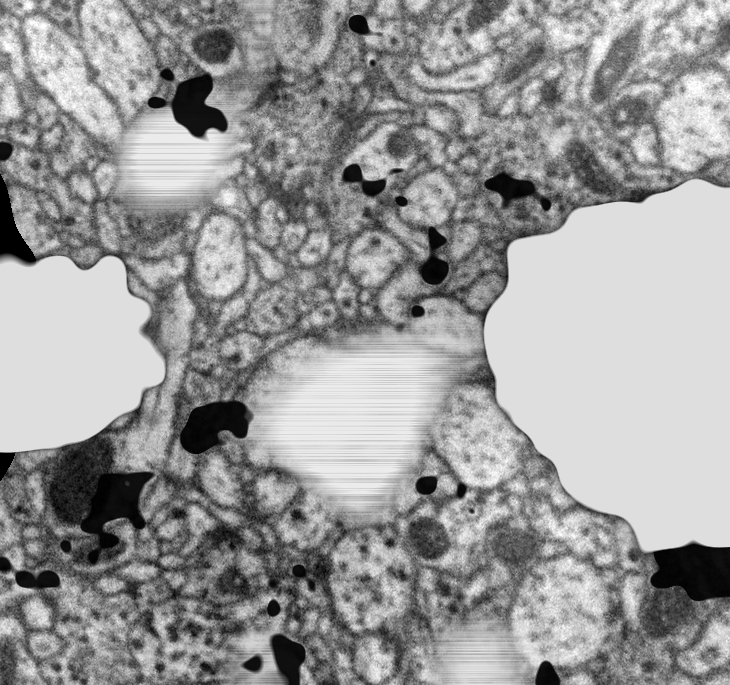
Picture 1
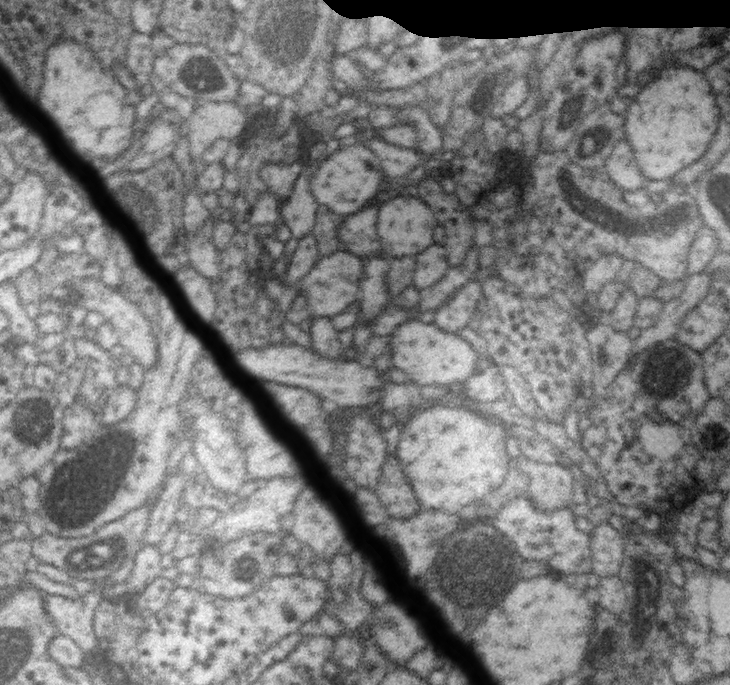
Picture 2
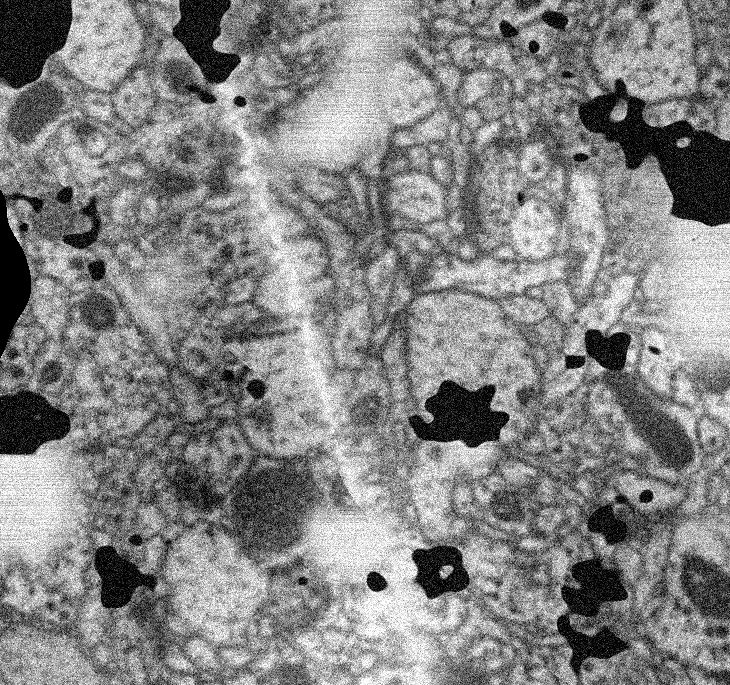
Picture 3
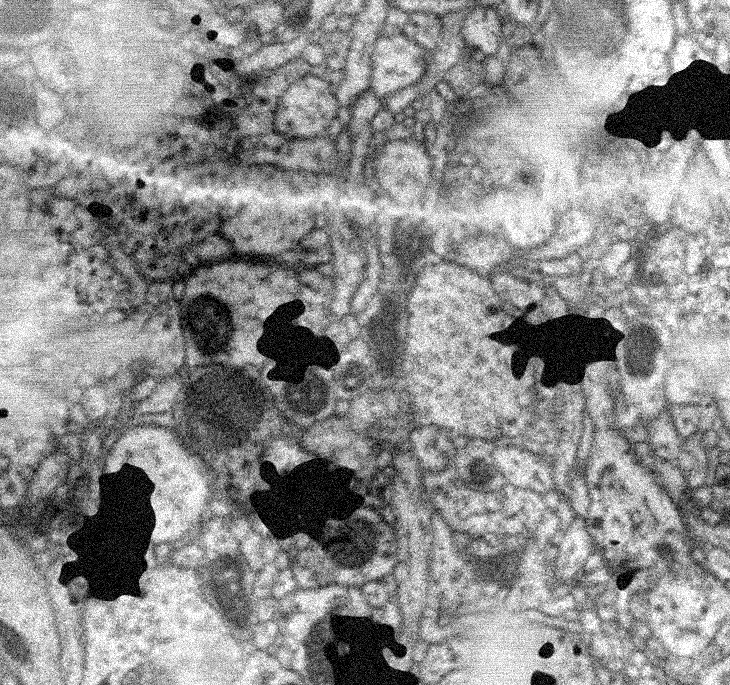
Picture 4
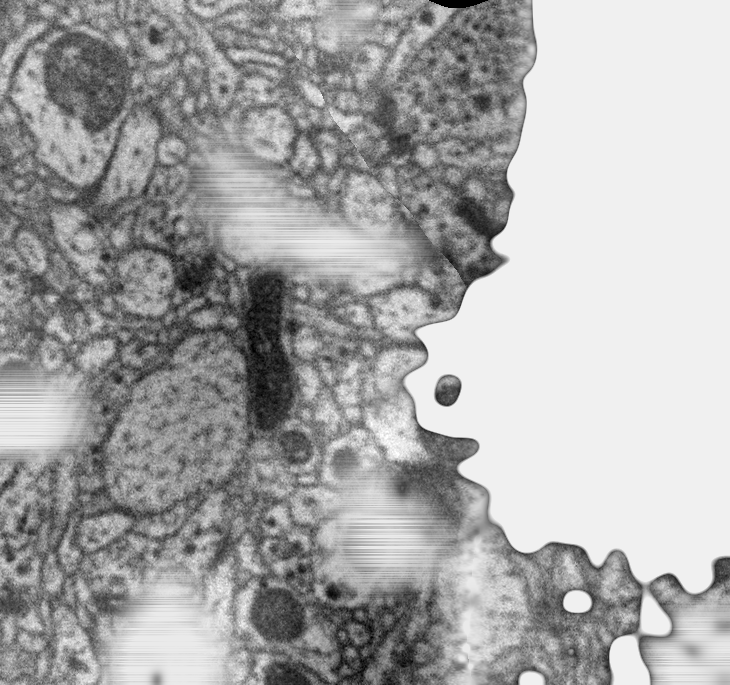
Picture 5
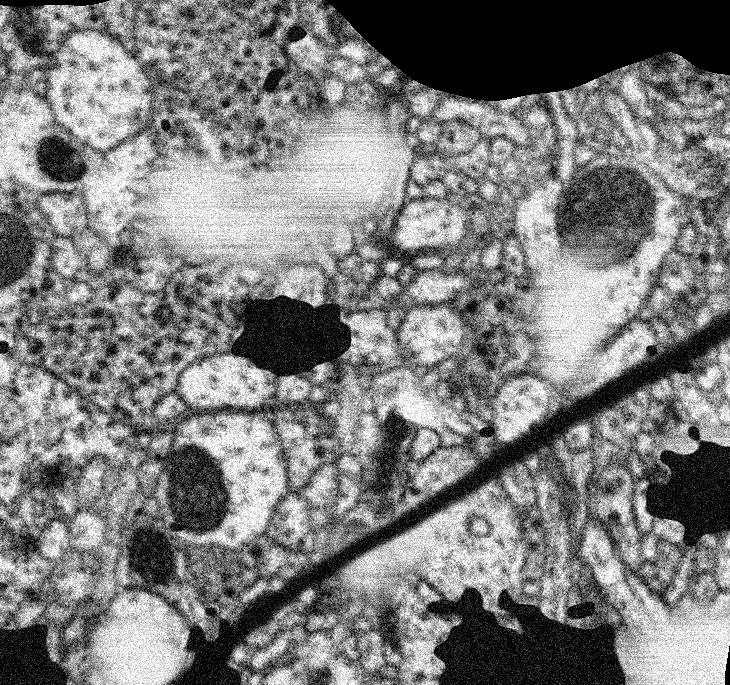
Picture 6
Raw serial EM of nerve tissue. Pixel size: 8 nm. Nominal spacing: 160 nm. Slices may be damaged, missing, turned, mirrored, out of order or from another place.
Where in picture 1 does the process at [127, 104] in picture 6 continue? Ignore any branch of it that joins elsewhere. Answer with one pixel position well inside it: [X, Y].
[702, 116]

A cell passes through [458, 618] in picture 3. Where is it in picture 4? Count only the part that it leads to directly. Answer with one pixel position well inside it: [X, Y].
[361, 549]

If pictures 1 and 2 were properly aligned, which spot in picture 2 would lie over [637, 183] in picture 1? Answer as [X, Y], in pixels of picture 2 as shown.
[613, 195]

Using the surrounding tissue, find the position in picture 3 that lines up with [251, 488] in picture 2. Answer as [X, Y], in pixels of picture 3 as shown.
[507, 434]

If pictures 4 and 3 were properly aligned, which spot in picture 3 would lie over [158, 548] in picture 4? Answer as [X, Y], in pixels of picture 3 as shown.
[222, 649]

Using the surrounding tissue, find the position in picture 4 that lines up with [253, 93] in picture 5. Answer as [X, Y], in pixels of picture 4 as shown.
[425, 30]

